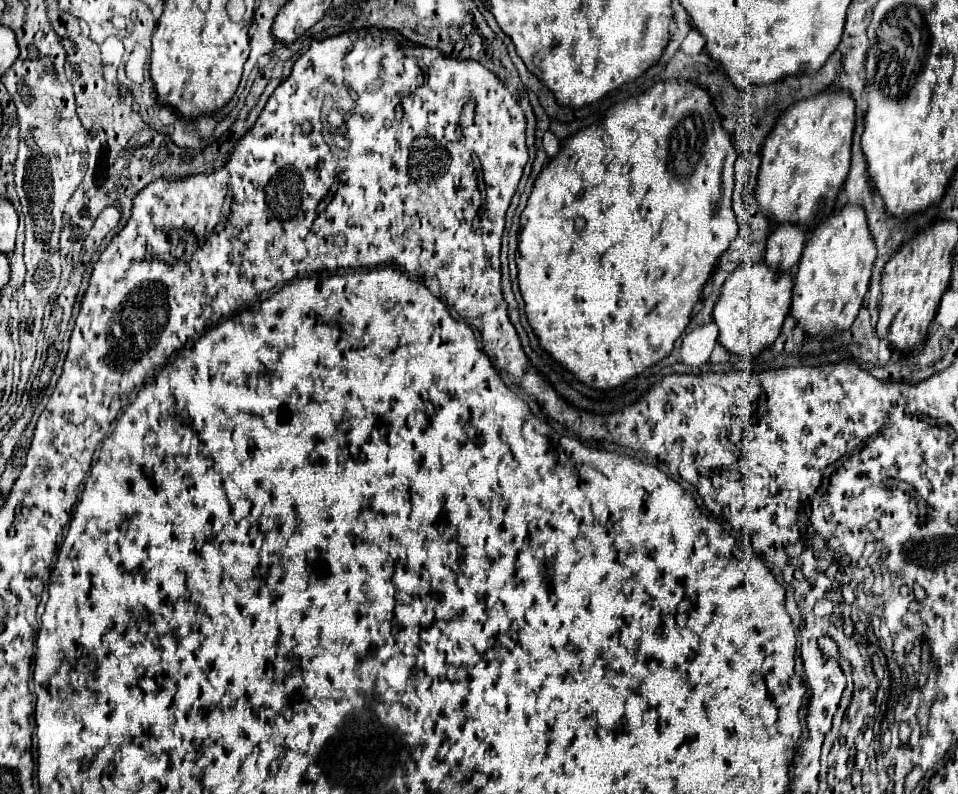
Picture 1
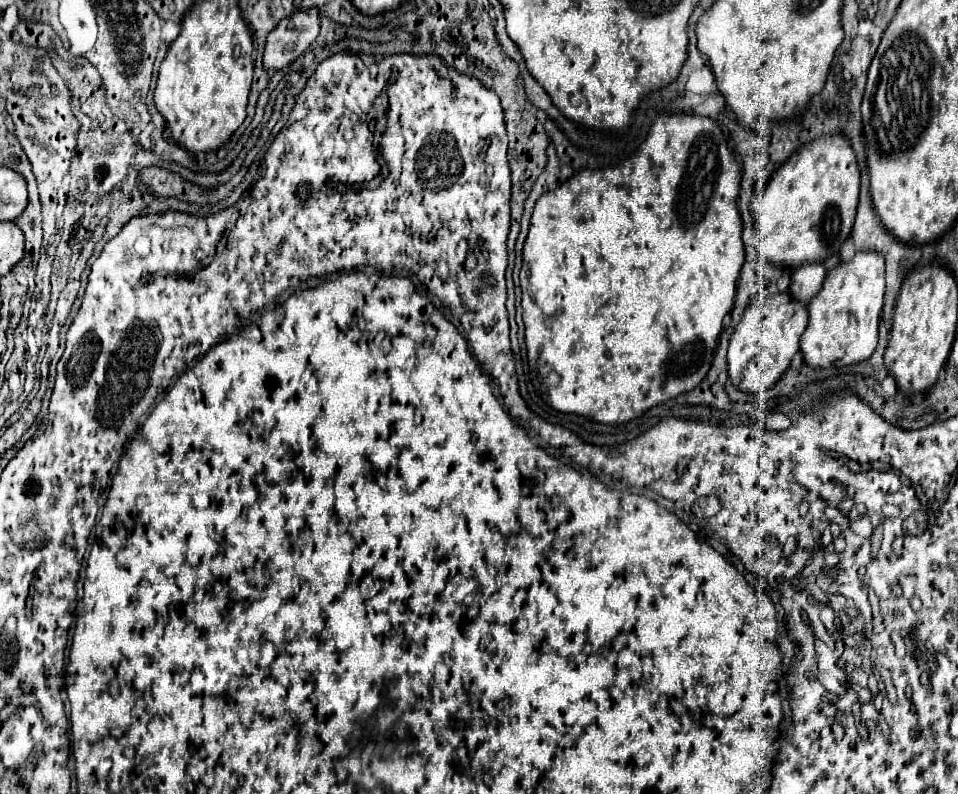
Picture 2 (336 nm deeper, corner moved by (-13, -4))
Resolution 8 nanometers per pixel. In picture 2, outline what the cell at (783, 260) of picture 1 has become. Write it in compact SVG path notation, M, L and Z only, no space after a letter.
M821 262L799 266L797 270L791 272L789 294L793 300L809 304L811 298L817 294L817 290L821 290L823 280L825 280L825 268Z

